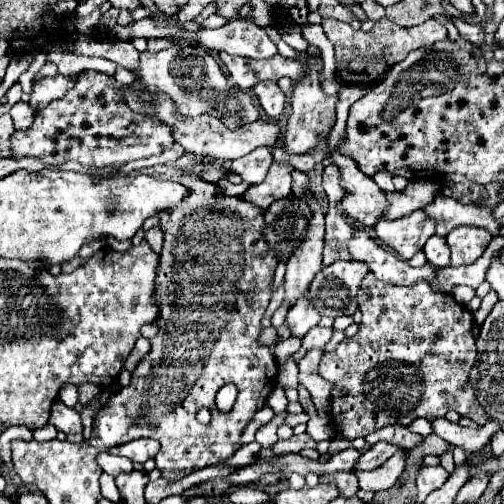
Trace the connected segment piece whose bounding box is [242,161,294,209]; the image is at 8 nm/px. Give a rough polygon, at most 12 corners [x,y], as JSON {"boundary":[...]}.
{"boundary":[[274,161],[266,179],[242,199],[268,209],[288,197],[290,163]]}

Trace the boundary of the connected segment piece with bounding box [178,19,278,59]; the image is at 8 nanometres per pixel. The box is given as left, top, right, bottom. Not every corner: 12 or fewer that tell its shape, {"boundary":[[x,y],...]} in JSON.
{"boundary":[[234,19],[198,35],[178,31],[178,45],[196,43],[248,59],[278,53],[256,23]]}

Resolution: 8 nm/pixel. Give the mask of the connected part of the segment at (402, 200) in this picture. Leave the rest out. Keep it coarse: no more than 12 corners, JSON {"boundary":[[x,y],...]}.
{"boundary":[[428,179],[408,181],[404,191],[386,193],[386,219],[408,217],[442,193]]}

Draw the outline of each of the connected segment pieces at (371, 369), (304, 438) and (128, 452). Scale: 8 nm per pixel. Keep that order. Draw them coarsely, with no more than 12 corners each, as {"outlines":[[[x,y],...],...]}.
{"outlines":[[[368,273],[324,353],[338,435],[454,409],[486,423],[474,317]],[[294,435],[288,441],[278,441],[272,451],[300,453],[316,449],[316,441],[308,435]],[[136,439],[112,447],[110,453],[146,463],[156,457],[160,443]]]}

